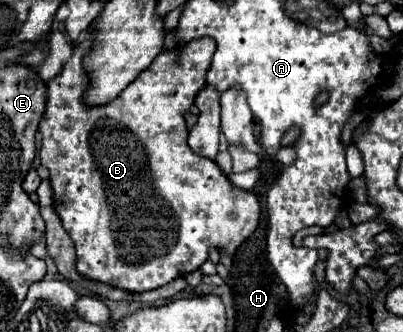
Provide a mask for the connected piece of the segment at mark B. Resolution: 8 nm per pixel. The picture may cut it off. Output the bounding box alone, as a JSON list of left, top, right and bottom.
[38,28,260,294]

